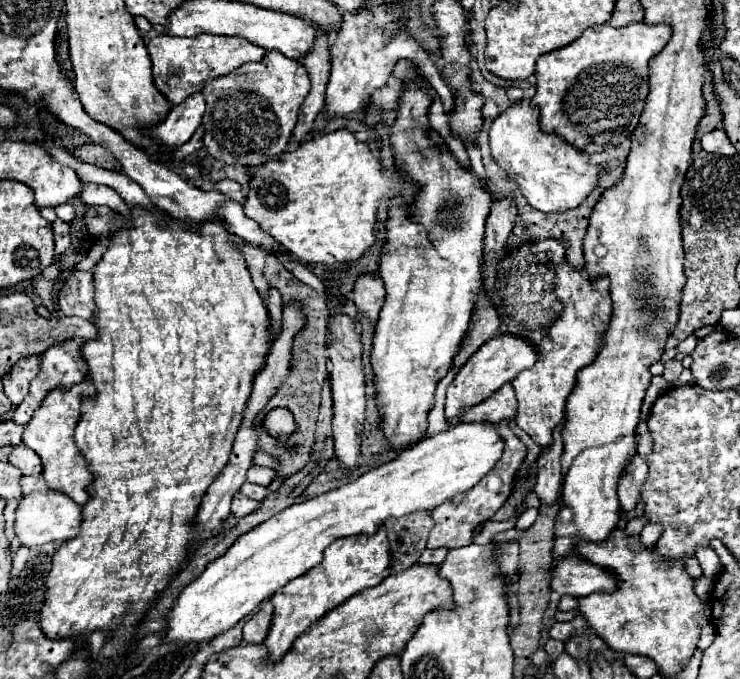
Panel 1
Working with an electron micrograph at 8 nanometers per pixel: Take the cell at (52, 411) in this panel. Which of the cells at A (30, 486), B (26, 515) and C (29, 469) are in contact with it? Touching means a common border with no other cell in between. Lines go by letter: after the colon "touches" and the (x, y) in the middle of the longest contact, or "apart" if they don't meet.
A: touches (44, 482)
B: touches (66, 495)
C: touches (36, 454)

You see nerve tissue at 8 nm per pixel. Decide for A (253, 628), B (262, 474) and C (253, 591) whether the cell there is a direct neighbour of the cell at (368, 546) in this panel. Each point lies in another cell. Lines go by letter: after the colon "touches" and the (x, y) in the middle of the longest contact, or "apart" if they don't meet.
A: touches (271, 619)
B: apart
C: touches (323, 554)

